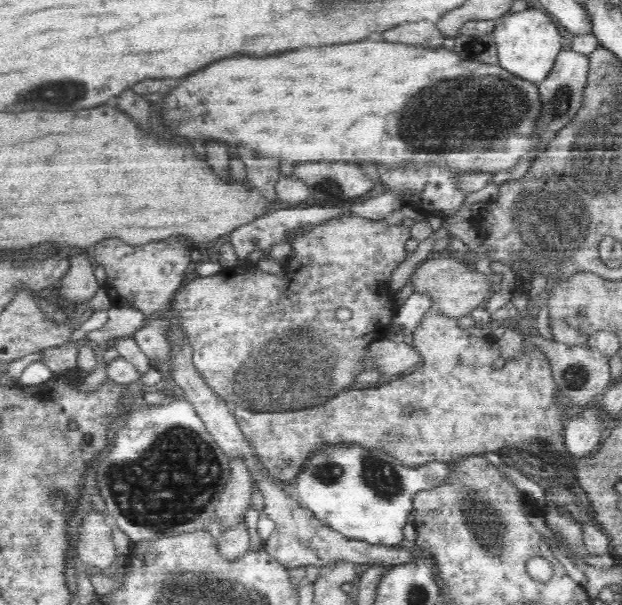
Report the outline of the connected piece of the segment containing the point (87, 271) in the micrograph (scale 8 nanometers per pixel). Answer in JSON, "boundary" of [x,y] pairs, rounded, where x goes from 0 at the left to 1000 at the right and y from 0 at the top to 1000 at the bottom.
{"boundary":[[[117,415],[108,425],[111,443],[92,474],[100,483],[98,493],[117,499],[121,509],[132,499],[148,496],[162,473],[154,466],[153,446],[140,430],[140,418],[125,421]]]}

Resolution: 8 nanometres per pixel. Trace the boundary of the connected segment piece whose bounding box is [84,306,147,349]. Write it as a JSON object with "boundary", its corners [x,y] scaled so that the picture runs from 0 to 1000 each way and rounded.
{"boundary":[[[177,507],[174,529],[164,542],[145,547],[135,560],[158,577],[177,570],[183,562],[199,557],[212,557],[215,549],[228,542],[236,529],[233,519],[225,512],[211,509]]]}

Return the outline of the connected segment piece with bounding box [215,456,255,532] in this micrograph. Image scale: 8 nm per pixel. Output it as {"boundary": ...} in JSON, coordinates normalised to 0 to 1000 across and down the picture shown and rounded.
{"boundary":[[[387,754],[370,759],[370,782],[346,845],[346,856],[359,879],[392,863],[392,850],[404,836],[404,820],[410,810],[402,779]]]}

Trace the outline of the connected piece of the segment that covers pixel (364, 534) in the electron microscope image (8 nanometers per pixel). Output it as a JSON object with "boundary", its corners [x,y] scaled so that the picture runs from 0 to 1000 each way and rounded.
{"boundary":[[[605,742],[595,744],[527,744],[524,750],[511,750],[511,757],[498,755],[498,770],[479,790],[479,803],[466,808],[484,840],[495,840],[523,869],[540,876],[559,891],[592,896],[595,901],[650,904],[653,894],[648,873],[658,866],[653,858],[666,840],[666,820],[678,810],[703,805],[719,792],[727,767],[695,764],[669,775],[648,770],[625,750],[608,750]]]}

